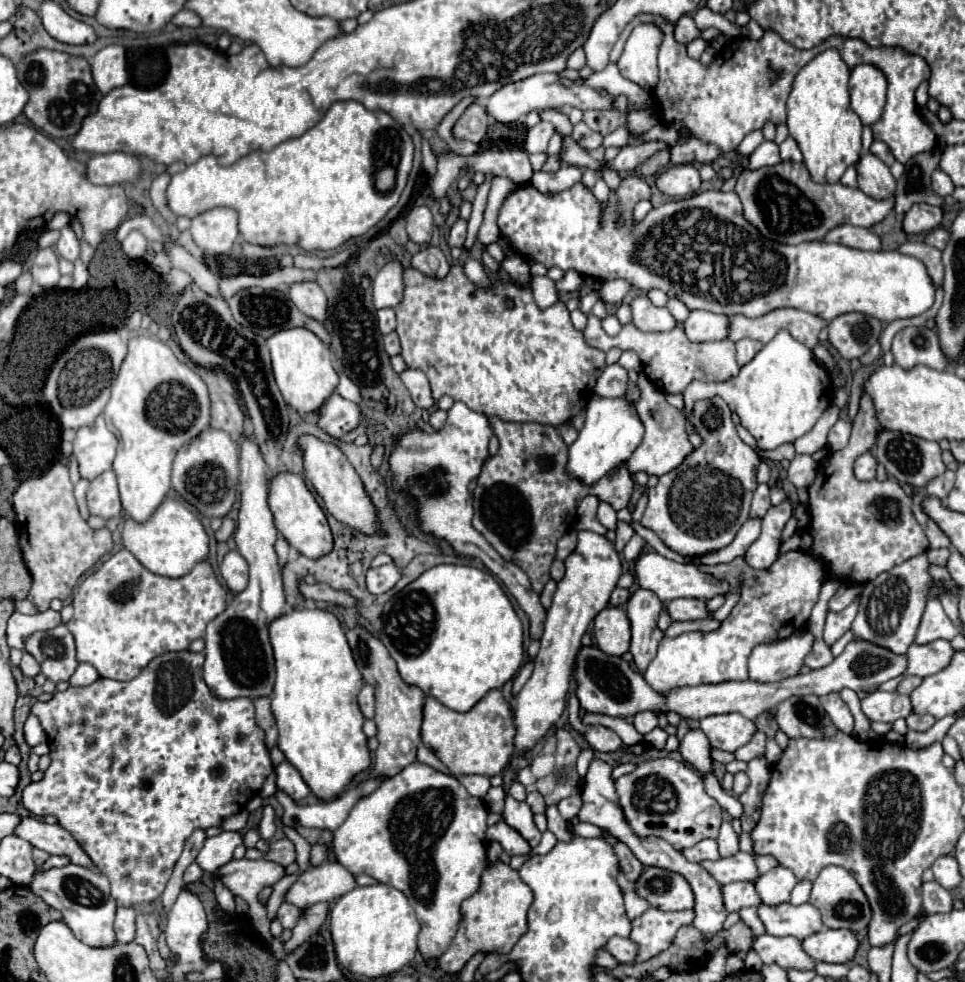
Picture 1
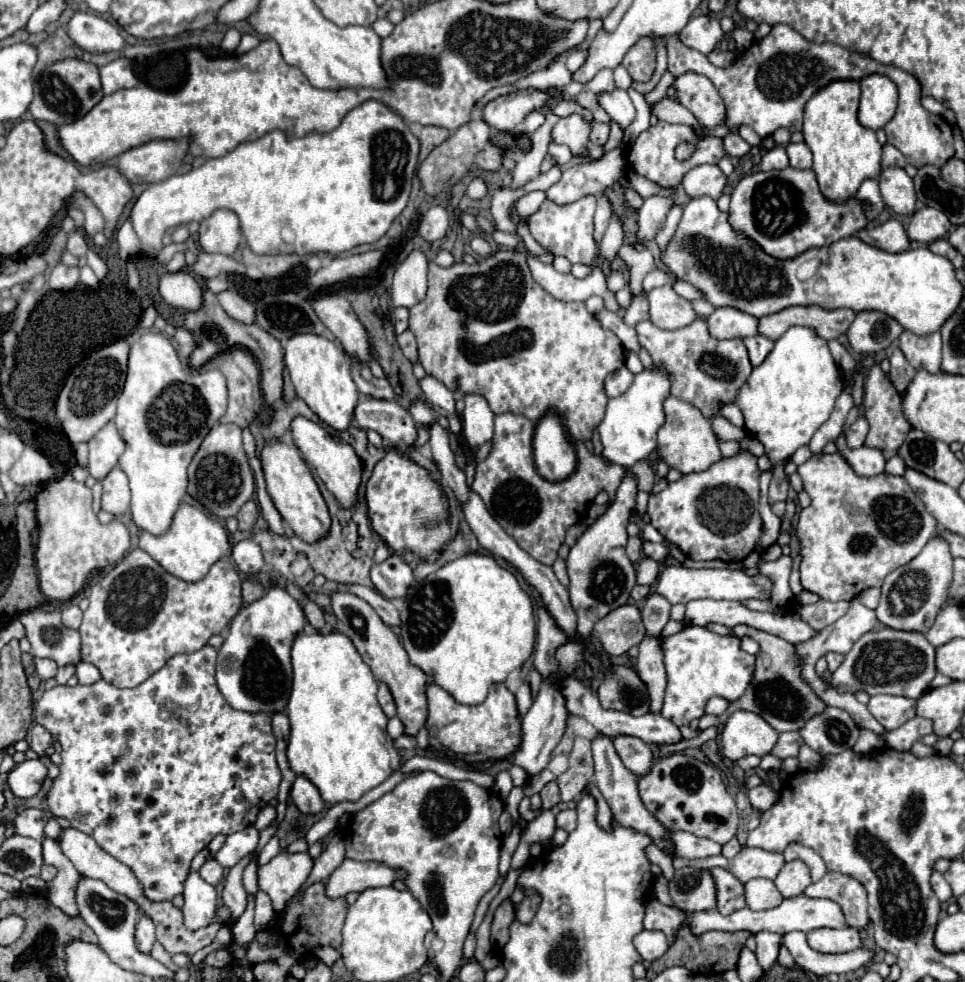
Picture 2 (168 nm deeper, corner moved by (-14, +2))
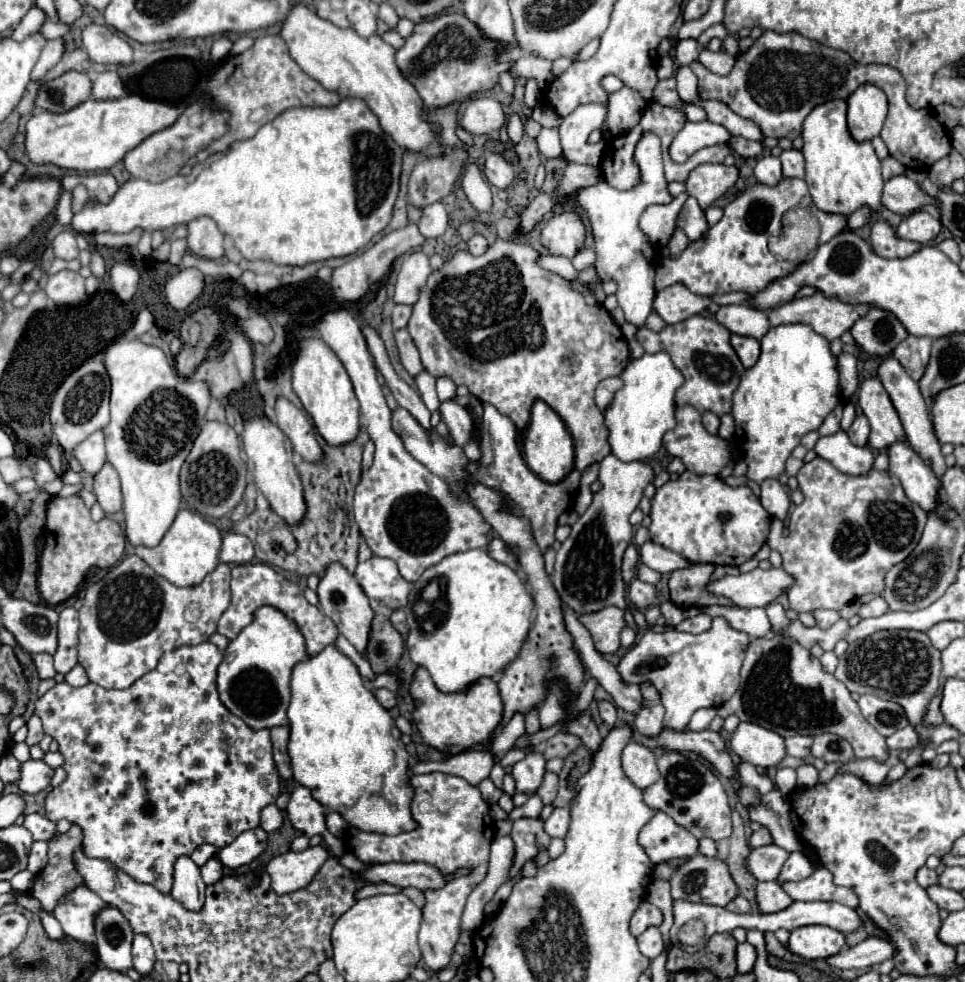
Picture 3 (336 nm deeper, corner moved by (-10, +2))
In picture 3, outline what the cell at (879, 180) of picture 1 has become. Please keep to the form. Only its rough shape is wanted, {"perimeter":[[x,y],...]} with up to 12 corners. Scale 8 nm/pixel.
{"perimeter":[[908,176],[884,184],[882,204],[896,214],[938,206]]}

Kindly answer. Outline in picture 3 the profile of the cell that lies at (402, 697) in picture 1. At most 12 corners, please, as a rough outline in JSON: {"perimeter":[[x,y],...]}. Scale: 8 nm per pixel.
{"perimeter":[[332,562],[318,584],[322,612],[364,654],[372,608]]}

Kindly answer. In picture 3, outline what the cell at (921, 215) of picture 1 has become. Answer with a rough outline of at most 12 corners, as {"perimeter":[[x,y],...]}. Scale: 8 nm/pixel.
{"perimeter":[[928,212],[902,218],[896,236],[926,244],[942,226]]}

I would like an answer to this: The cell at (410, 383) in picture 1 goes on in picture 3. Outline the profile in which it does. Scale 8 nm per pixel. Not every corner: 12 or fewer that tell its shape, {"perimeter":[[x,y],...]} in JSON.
{"perimeter":[[454,400],[438,412],[448,424],[454,444],[472,440],[474,418]]}

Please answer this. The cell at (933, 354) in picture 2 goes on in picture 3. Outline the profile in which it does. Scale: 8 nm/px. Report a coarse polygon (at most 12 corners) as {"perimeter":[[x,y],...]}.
{"perimeter":[[908,336],[894,358],[912,380],[930,360],[932,338]]}

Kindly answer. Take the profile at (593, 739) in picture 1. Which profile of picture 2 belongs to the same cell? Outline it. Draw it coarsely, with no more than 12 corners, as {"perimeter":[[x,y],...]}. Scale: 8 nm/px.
{"perimeter":[[634,736],[612,738],[624,766],[644,776],[652,750]]}

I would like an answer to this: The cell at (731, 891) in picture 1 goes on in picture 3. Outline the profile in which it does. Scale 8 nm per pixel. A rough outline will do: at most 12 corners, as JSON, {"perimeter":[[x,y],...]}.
{"perimeter":[[758,882],[760,912],[772,914],[794,900],[778,882]]}

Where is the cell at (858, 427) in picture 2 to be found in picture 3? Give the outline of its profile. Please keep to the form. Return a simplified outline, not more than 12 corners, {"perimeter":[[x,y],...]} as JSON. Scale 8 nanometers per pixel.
{"perimeter":[[856,416],[848,438],[856,446],[868,446],[870,424]]}

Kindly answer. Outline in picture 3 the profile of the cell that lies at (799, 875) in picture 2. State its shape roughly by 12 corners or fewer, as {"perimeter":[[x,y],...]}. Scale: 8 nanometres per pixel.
{"perimeter":[[792,852],[778,882],[804,880],[814,872],[810,858]]}

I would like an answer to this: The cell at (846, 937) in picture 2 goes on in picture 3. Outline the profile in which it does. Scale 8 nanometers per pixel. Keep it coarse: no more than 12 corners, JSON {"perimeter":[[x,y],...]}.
{"perimeter":[[828,926],[790,932],[788,950],[822,960],[844,948],[844,934]]}

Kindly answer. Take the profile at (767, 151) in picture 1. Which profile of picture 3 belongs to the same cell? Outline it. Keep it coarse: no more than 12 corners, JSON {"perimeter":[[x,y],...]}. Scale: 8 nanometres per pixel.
{"perimeter":[[762,156],[754,168],[760,184],[776,186],[782,166],[776,156]]}

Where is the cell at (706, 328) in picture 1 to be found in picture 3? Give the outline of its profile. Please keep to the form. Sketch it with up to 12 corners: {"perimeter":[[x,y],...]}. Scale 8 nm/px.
{"perimeter":[[750,304],[722,306],[716,320],[730,332],[760,340],[768,314]]}

